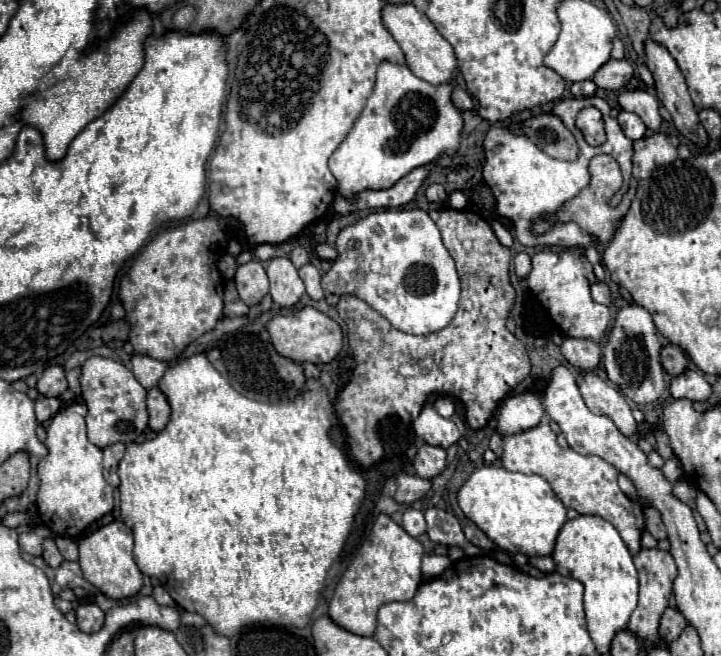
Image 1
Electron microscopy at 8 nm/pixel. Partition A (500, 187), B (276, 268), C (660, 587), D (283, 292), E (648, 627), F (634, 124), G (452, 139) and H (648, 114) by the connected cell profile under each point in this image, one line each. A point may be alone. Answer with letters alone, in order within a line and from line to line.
A
B D
C E
F
G
H

